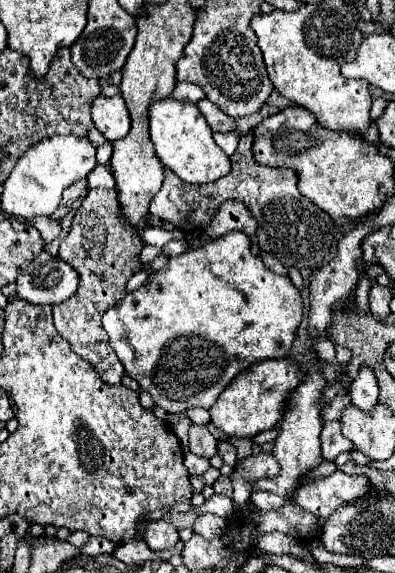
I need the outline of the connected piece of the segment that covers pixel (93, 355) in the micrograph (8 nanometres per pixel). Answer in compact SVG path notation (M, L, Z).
M110 190L88 192L72 220L70 232L60 242L60 258L78 272L80 284L70 300L52 306L54 324L58 334L68 340L78 356L88 360L98 370L102 382L108 386L122 384L124 366L108 344L108 336L100 320L108 308L112 308L120 298L126 296L126 282L142 268L142 246L144 244L140 232L120 216L118 196Z

